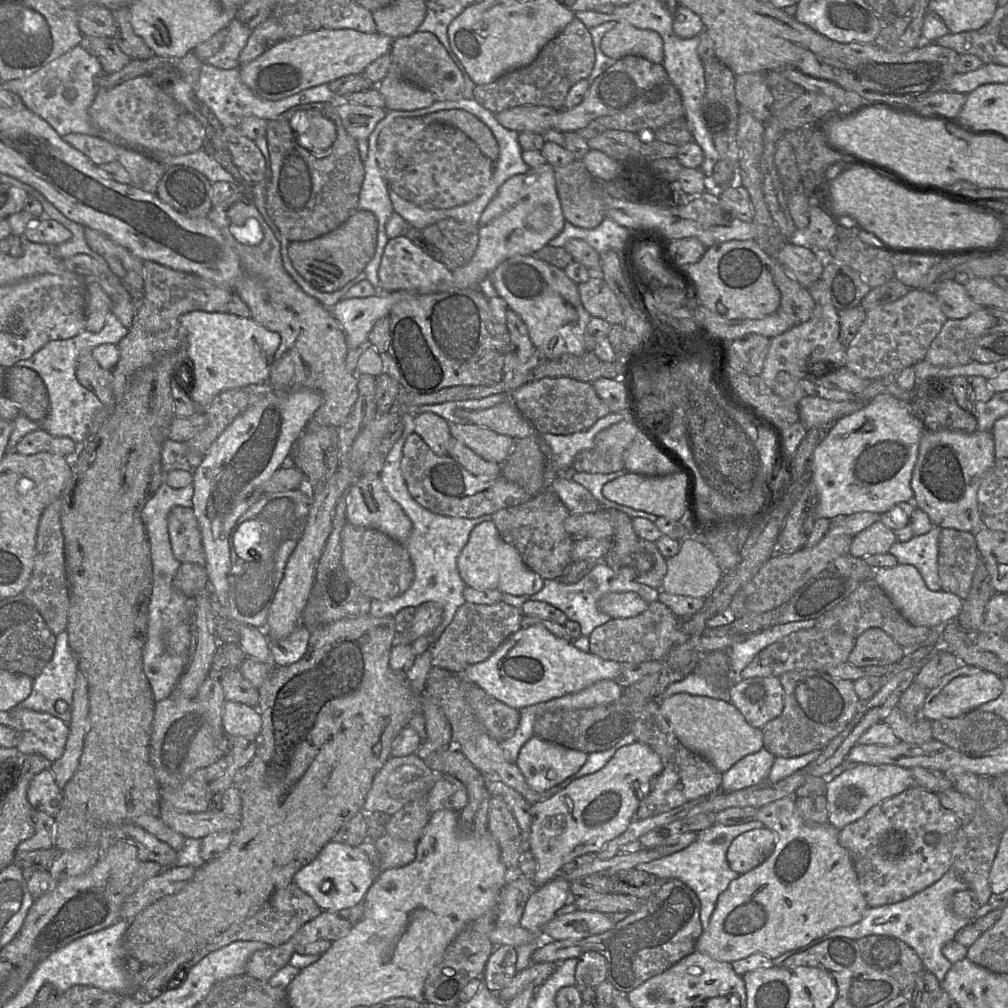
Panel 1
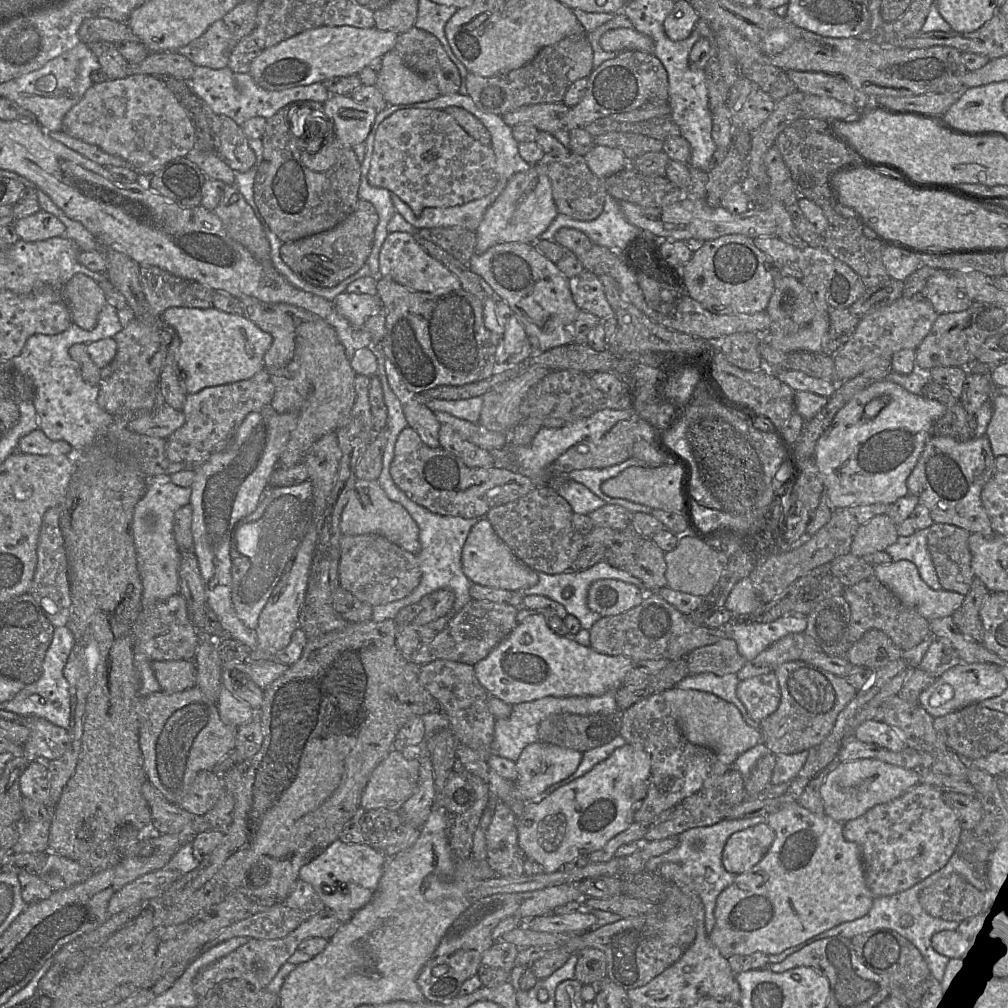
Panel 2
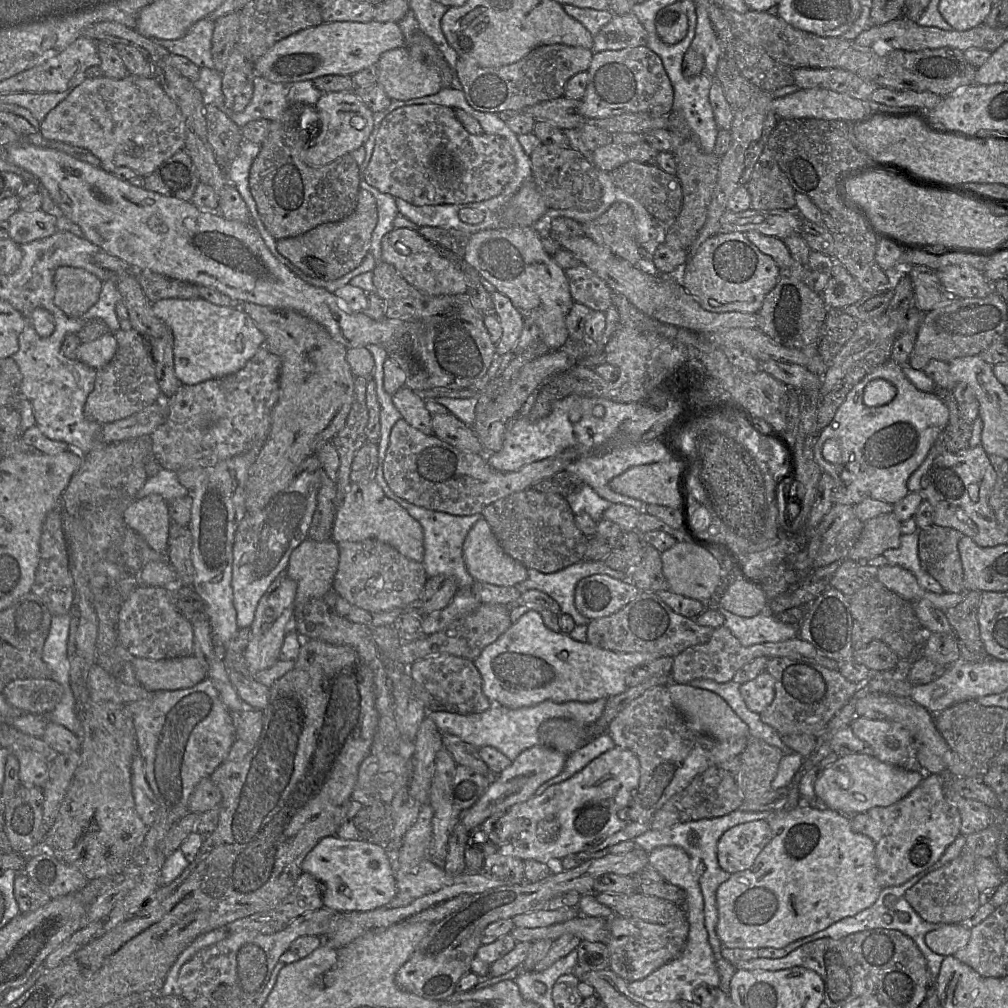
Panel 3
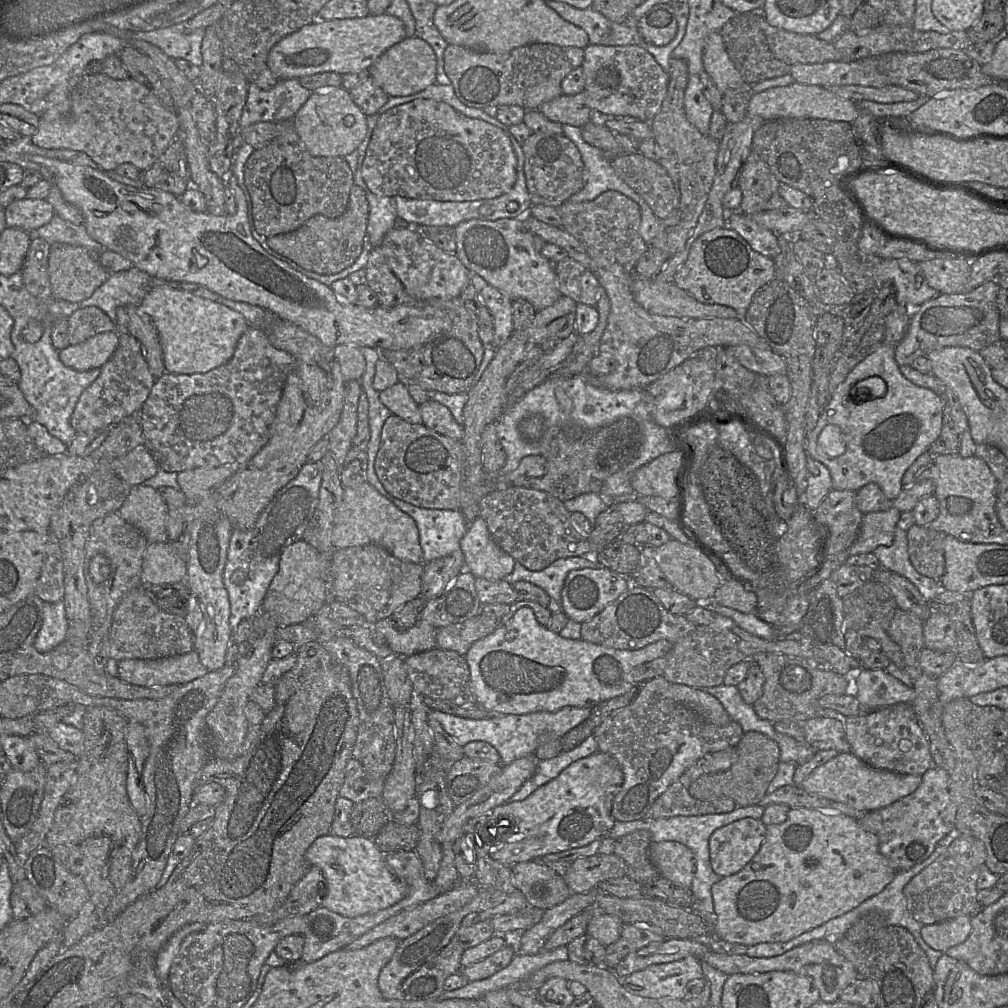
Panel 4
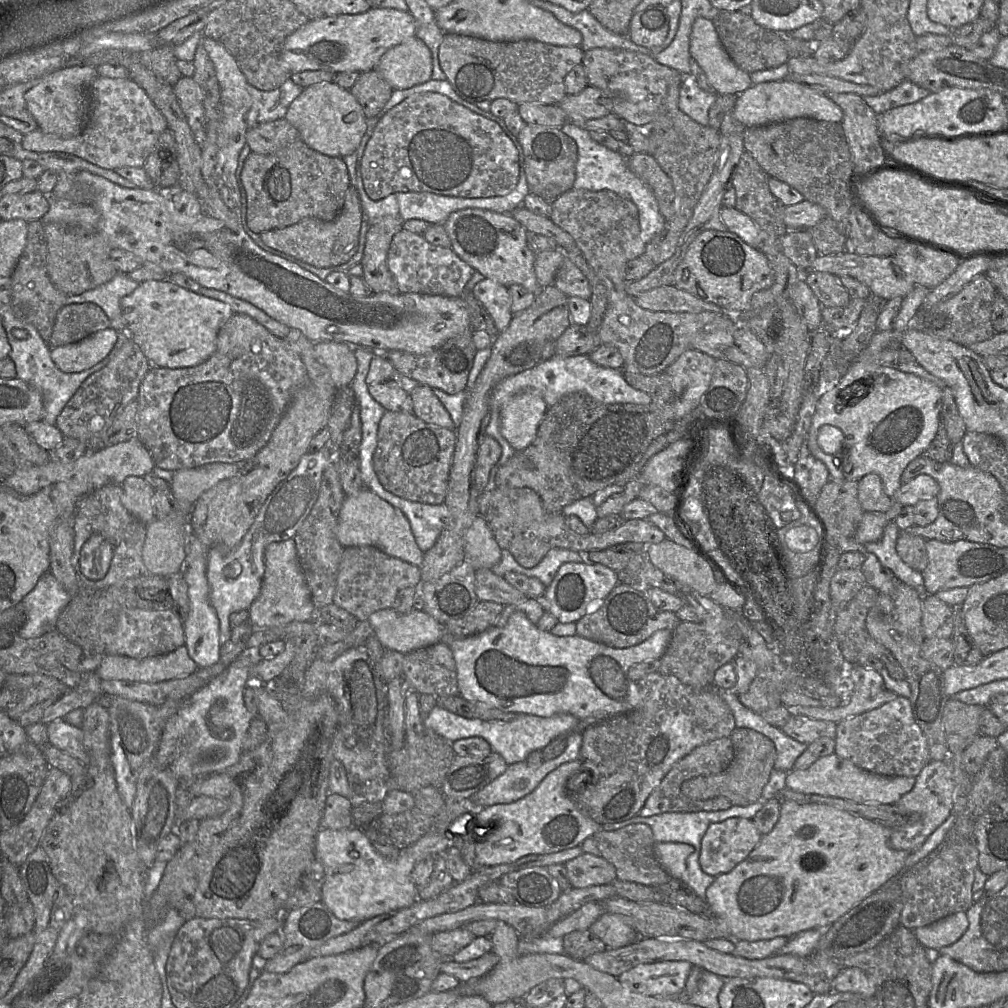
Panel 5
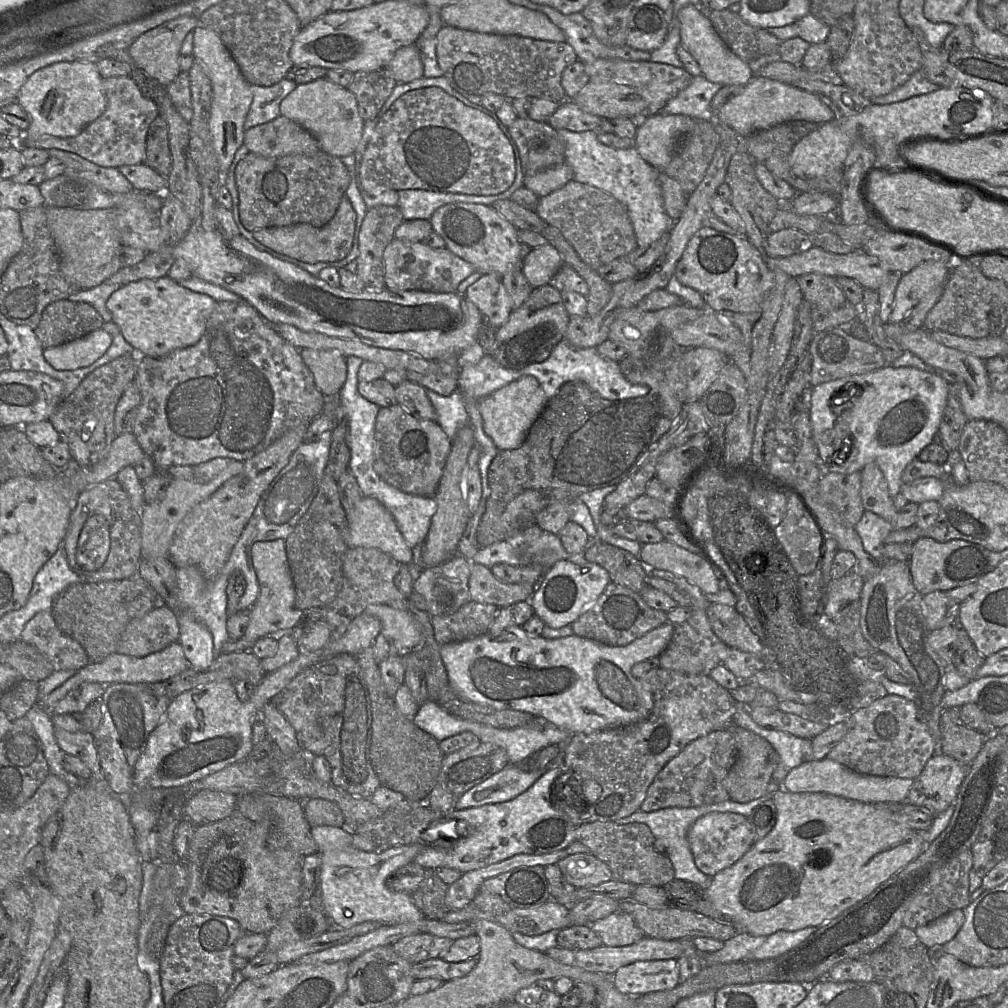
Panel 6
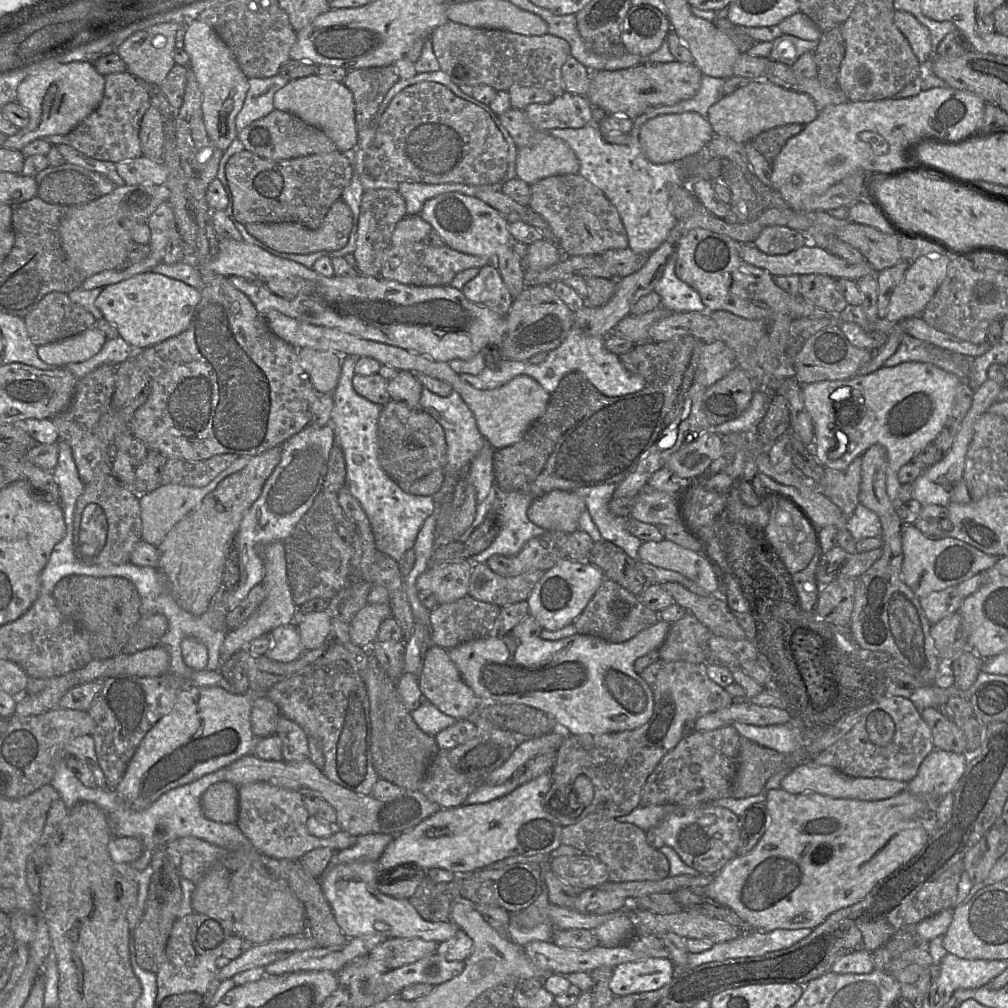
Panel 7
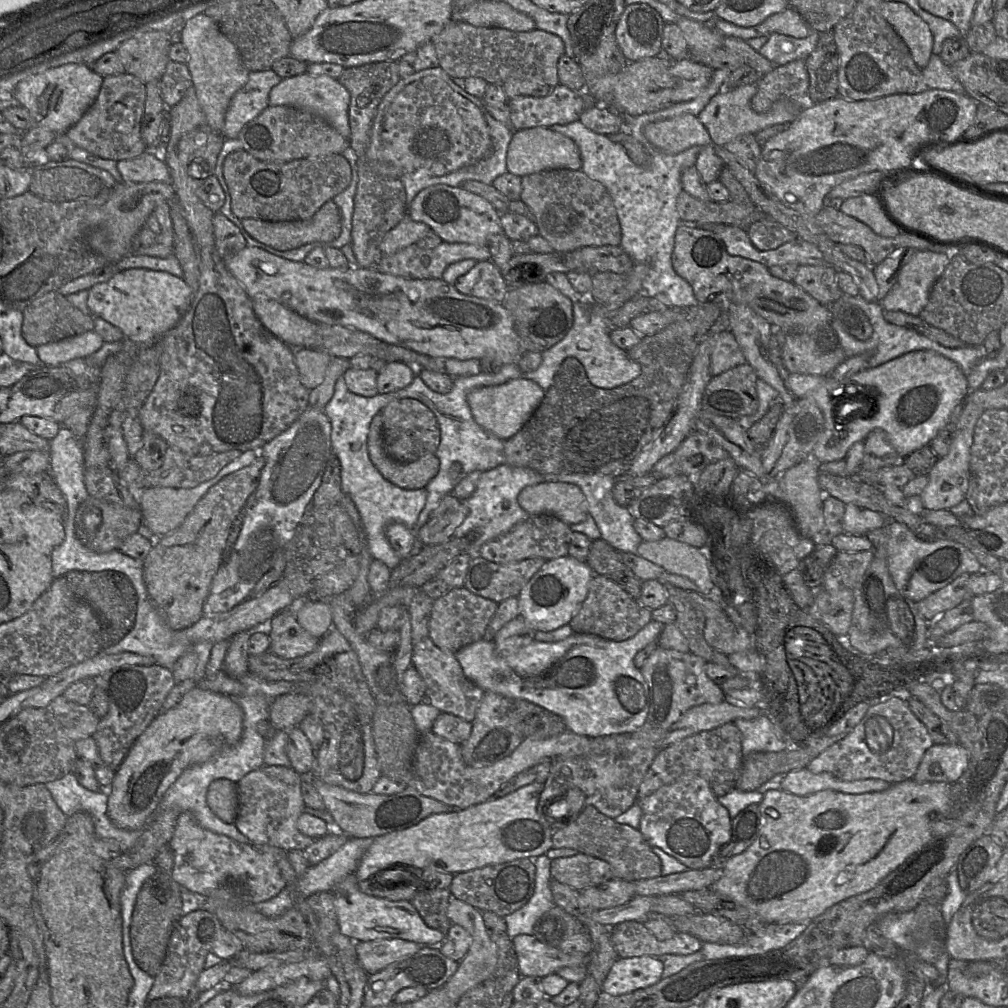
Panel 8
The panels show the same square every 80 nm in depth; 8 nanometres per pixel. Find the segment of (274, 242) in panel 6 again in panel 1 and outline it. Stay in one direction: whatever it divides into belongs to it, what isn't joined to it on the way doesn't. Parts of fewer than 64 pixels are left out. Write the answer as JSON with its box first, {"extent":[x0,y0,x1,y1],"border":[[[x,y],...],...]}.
{"extent":[288,210,378,293],"border":[[[356,210],[335,230],[308,241],[292,242],[288,256],[299,275],[313,288],[331,293],[339,290],[364,271],[377,244],[378,221],[368,210]]]}

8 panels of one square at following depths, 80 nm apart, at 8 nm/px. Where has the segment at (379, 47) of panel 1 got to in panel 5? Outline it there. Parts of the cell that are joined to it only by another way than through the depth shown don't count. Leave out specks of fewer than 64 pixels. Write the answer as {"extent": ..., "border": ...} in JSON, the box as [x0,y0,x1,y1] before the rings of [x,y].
{"extent":[281,7,416,74],"border":[[[378,7],[360,14],[321,16],[287,37],[281,59],[292,74],[308,70],[363,73],[374,70],[389,49],[415,34],[416,22],[409,11]]]}

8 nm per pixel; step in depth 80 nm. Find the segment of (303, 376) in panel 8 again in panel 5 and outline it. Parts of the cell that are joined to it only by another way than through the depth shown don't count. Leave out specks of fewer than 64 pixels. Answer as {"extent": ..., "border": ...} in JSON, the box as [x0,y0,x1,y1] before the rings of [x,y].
{"extent":[316,342,357,388],"border":[[[316,342],[316,358],[330,371],[336,388],[350,386],[357,372],[357,360],[354,349],[344,342]]]}

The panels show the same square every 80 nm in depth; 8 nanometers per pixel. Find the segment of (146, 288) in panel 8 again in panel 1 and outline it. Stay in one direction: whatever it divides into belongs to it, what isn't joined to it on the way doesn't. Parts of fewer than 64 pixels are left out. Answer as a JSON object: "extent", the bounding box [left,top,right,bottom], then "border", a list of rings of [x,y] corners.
{"extent":[180,311,281,406],"border":[[[192,311],[183,314],[180,323],[187,332],[187,352],[194,364],[194,386],[189,396],[196,405],[207,406],[216,395],[228,389],[269,381],[274,354],[281,342],[277,332],[266,329],[252,318],[237,317],[228,312]]]}

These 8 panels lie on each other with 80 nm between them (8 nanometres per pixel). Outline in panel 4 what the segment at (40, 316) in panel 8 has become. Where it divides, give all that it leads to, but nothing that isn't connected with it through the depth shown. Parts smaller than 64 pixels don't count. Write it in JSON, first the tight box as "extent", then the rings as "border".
{"extent":[67,306,116,345],"border":[[[95,306],[77,309],[67,318],[67,322],[70,345],[81,343],[99,333],[116,331],[115,323]]]}

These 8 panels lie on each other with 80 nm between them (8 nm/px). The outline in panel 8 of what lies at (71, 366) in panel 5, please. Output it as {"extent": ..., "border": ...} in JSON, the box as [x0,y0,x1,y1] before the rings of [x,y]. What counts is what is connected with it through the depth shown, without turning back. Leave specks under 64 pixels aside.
{"extent":[36,330,103,366],"border":[[[91,330],[40,345],[36,347],[36,352],[43,364],[56,366],[70,360],[86,358],[98,351],[103,344],[103,338],[94,330]]]}

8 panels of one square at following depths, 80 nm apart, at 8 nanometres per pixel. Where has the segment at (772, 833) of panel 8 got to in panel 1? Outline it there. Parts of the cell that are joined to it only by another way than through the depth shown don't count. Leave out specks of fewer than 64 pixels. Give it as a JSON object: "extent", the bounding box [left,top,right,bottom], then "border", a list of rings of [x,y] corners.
{"extent":[695,796,868,963],"border":[[[795,796],[784,797],[757,810],[755,820],[777,834],[775,848],[763,863],[733,879],[719,895],[710,923],[697,940],[695,950],[729,963],[756,953],[775,959],[834,929],[853,925],[863,918],[868,904],[861,892],[849,853],[839,844],[839,830],[830,823],[805,822],[795,805]]]}

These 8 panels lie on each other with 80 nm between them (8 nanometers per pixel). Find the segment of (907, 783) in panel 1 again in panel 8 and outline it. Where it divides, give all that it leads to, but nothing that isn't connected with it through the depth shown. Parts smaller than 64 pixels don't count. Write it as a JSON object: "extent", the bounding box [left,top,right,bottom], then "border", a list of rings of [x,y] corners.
{"extent":[781,767,892,795],"border":[[[806,767],[788,772],[781,783],[781,789],[798,795],[811,795],[822,790],[834,790],[846,794],[881,792],[892,783],[880,779],[843,781],[828,772],[813,773]]]}

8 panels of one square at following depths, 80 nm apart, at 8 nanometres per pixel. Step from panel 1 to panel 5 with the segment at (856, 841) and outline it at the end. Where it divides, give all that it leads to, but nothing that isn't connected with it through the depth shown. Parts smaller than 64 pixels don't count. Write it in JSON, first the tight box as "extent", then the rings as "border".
{"extent":[891,761,953,853],"border":[[[930,761],[916,777],[914,788],[894,804],[902,813],[906,813],[906,822],[891,829],[891,847],[909,853],[918,851],[928,837],[951,814],[953,809],[953,790],[952,763],[950,761]]]}

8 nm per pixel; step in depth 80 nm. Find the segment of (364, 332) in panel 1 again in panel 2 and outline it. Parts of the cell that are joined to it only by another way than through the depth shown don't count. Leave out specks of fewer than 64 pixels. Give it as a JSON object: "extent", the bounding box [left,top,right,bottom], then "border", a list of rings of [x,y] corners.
{"extent":[334,292,382,328],"border":[[[342,292],[336,296],[334,304],[355,328],[362,328],[368,317],[376,313],[382,305],[377,295]]]}

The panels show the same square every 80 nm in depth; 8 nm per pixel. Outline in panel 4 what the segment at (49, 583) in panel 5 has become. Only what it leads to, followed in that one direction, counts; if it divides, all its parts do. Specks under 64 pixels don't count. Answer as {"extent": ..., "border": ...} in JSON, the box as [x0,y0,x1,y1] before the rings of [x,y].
{"extent":[34,601,67,653],"border":[[[64,601],[45,603],[42,626],[34,642],[36,650],[45,653],[57,647],[66,640],[67,629]]]}

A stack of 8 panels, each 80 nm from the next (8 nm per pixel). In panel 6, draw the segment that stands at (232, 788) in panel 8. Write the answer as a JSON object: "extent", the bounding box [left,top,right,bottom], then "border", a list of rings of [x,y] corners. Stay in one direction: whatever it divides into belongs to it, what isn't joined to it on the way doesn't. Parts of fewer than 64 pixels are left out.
{"extent":[184,790,238,825],"border":[[[200,790],[184,805],[184,817],[195,825],[211,823],[230,816],[237,810],[238,796],[218,790]]]}

